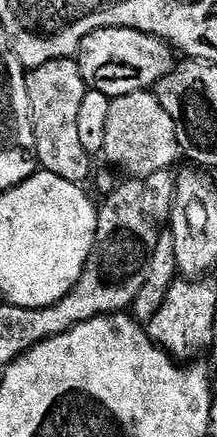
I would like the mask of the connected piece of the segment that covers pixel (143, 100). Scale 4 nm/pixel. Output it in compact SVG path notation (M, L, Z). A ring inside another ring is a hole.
M151 92L126 94L110 103L111 111L107 114L107 127L103 130L103 154L115 166L120 166L129 176L148 176L159 171L170 171L174 162L181 158L181 130L170 112L162 106L158 97ZM147 106L155 112L153 120L147 114Z

